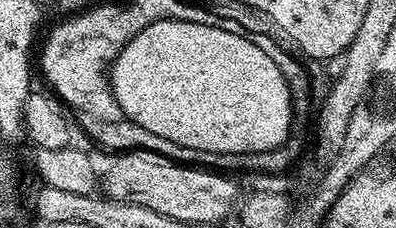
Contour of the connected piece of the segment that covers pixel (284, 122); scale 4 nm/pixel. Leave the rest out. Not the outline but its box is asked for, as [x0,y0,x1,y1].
[108,19,294,155]

